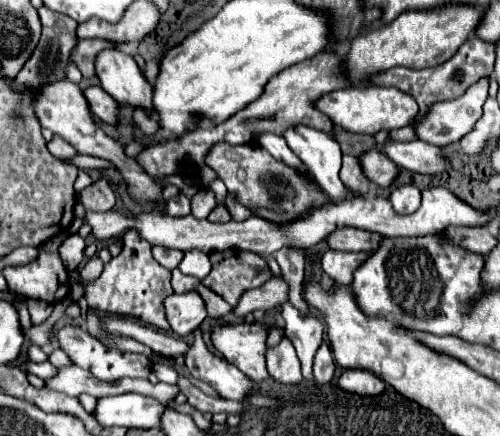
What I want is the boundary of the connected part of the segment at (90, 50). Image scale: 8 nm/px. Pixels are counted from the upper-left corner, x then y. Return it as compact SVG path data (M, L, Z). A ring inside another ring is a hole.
M80 40L76 44L76 50L72 50L72 58L70 62L74 62L78 66L78 70L82 72L84 78L92 78L94 76L94 58L100 50L114 46L112 42L106 40Z

